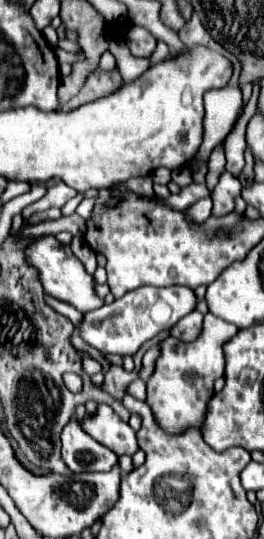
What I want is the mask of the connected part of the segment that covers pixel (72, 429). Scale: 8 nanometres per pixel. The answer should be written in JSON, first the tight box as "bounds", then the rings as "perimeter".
{"bounds":[61,418,117,472],"perimeter":[[[73,418],[61,432],[61,458],[71,472],[107,472],[117,464],[117,456],[93,440]]]}

